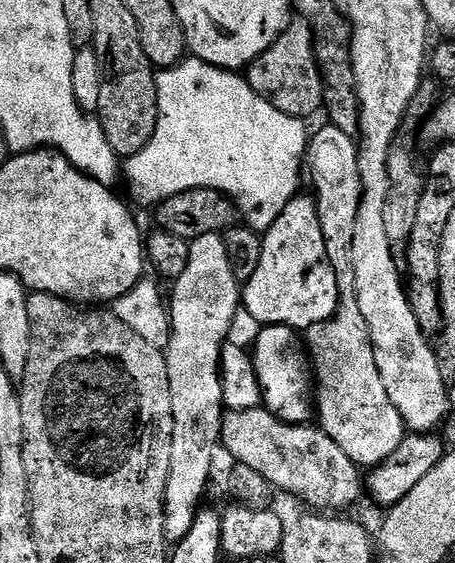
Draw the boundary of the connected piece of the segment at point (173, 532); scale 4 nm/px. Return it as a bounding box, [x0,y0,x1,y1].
[165,234,241,544]

